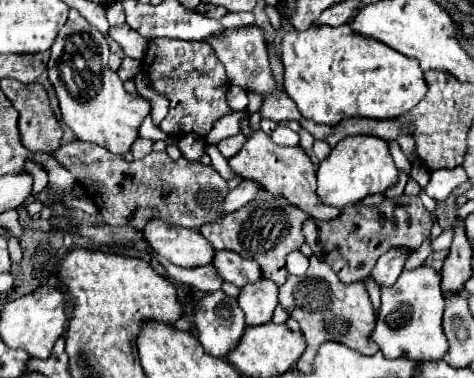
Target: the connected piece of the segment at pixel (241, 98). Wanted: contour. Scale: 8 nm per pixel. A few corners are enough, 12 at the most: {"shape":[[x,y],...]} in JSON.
{"shape":[[240,87],[228,89],[228,105],[242,111],[248,105],[246,91]]}

